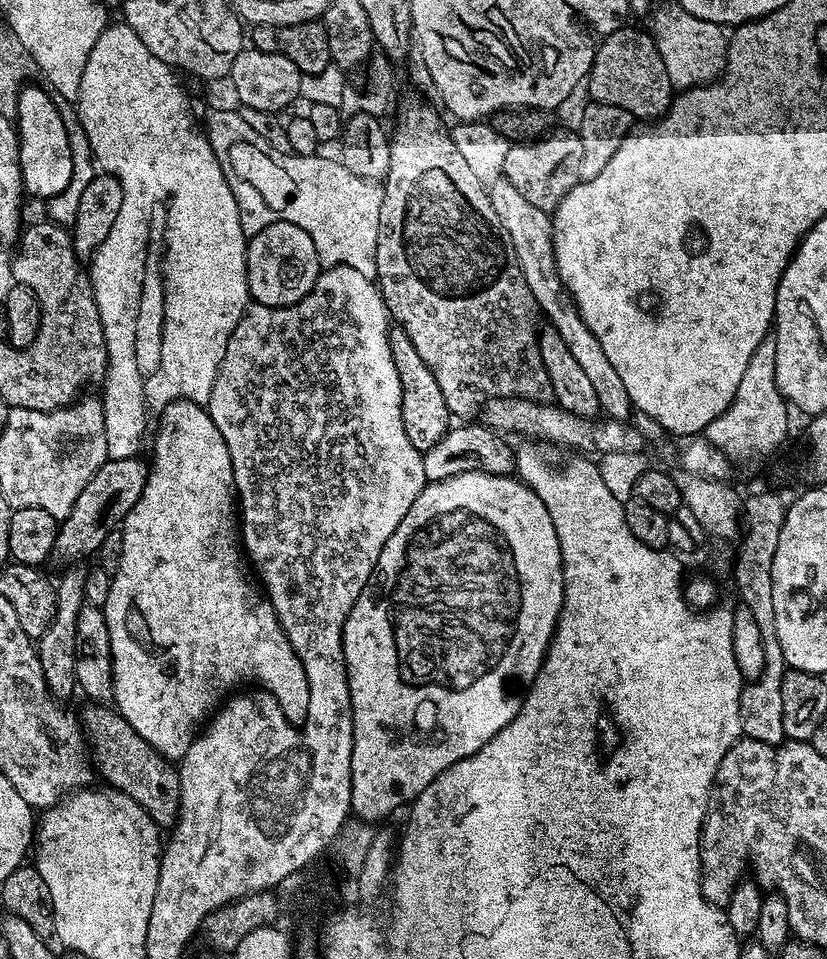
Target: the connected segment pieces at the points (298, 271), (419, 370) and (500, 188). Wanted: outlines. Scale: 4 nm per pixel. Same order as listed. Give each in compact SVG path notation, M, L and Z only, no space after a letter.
M274 222L248 240L246 250L246 278L248 294L255 303L271 308L285 308L297 304L320 277L322 265L318 250L314 250L314 238L290 222Z
M389 327L388 341L394 367L398 369L398 382L402 382L402 426L406 426L406 438L410 438L414 450L423 454L448 433L450 413L446 406L446 398L442 398L442 390L438 390L438 381L434 379L434 374L430 374L430 366L422 362L414 342L410 342L410 334L406 334L404 328Z
M497 178L488 188L488 197L494 206L494 214L498 214L498 222L502 222L502 230L510 234L510 246L514 246L514 258L518 258L518 266L522 266L522 278L526 278L526 286L530 286L530 294L534 294L537 309L542 313L547 323L558 334L570 349L570 355L582 366L582 371L590 377L594 391L598 393L601 413L609 420L627 421L628 415L633 415L632 399L626 394L626 386L622 386L622 378L618 378L618 370L610 363L602 351L598 338L594 338L590 326L582 318L574 298L569 296L564 288L562 278L558 274L556 261L556 237L554 235L554 220L551 215L531 202L526 202L514 186L503 178Z

